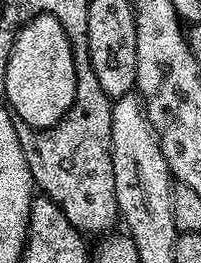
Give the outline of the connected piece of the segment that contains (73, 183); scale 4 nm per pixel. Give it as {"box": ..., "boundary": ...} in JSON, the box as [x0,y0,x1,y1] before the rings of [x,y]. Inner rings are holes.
{"box":[17,103,115,205],"boundary":[[[79,103],[70,107],[61,118],[61,129],[56,125],[50,129],[17,128],[17,139],[21,143],[21,151],[25,151],[25,159],[29,163],[32,182],[36,186],[44,185],[45,195],[55,205],[63,201],[91,201],[91,197],[115,197],[113,159],[111,158],[111,134],[99,133],[99,117],[91,103]]]}

